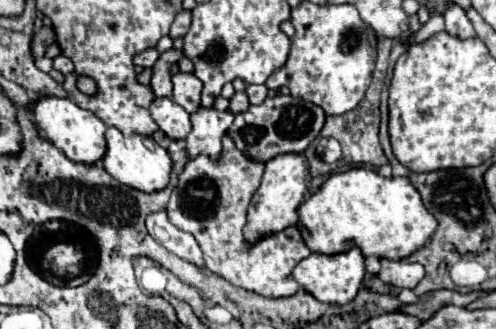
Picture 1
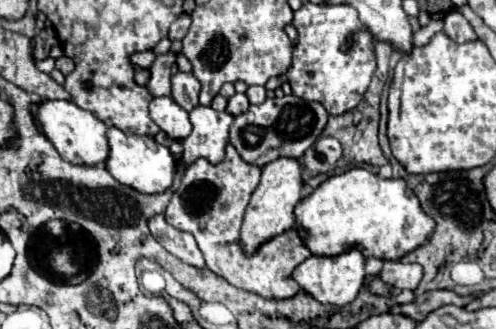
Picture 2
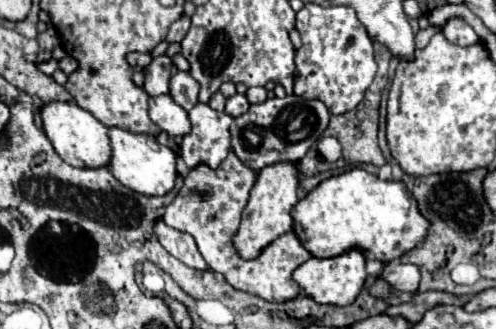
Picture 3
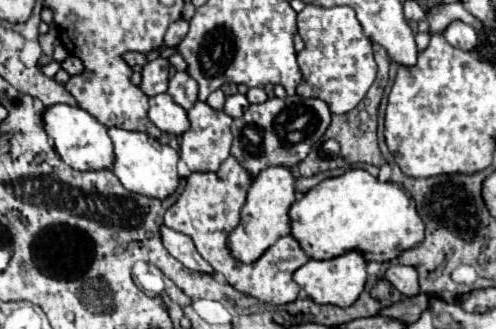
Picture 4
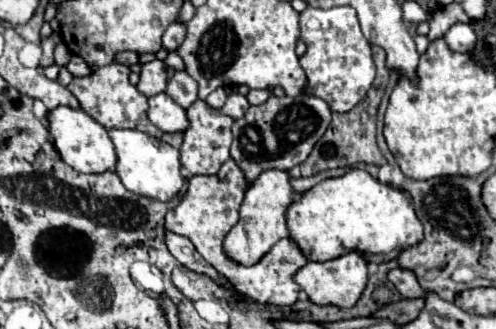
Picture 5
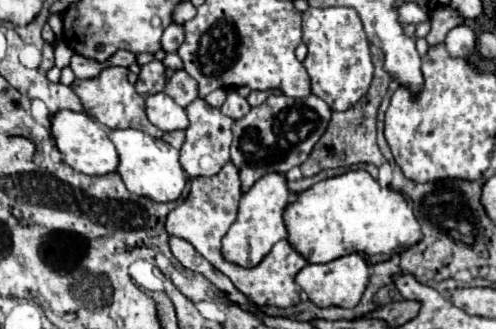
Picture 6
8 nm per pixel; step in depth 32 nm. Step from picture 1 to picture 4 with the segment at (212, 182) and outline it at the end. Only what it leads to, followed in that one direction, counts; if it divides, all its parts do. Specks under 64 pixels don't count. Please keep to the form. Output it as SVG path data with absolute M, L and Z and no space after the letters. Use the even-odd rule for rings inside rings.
M228 156L228 160L220 164L218 172L192 172L186 178L186 186L178 200L166 210L164 224L176 232L188 234L194 240L202 258L236 290L250 294L262 302L288 304L294 302L300 292L300 286L292 280L292 274L310 260L292 234L276 240L276 244L270 246L252 264L236 260L236 256L232 256L232 250L228 248L228 236L240 222L240 210L244 206L252 180L252 174L246 168L242 168L242 164L234 156Z

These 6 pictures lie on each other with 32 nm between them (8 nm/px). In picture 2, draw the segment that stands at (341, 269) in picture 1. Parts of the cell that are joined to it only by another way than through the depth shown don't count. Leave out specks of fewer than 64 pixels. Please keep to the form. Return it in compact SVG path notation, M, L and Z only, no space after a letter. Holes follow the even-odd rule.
M352 248L348 252L342 252L338 256L310 256L302 264L298 264L292 272L292 278L300 284L304 292L314 296L322 304L334 304L334 306L346 306L350 304L364 282L364 256L358 248Z

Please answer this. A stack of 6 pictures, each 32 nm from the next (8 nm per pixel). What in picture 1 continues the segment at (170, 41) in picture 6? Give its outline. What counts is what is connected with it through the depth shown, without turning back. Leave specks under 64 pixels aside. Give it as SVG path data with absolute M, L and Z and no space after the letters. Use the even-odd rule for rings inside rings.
M180 10L170 26L170 36L172 38L178 38L178 36L184 36L190 28L190 22L192 22L192 12L190 10Z

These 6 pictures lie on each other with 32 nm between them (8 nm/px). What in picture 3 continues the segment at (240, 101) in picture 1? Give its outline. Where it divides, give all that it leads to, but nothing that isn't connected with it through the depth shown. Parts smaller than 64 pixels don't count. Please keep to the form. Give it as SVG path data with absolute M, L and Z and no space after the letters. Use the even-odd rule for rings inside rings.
M234 94L234 96L230 96L230 98L228 98L224 112L236 118L236 116L240 116L240 114L248 112L248 108L250 108L250 104L248 104L248 98L246 98L244 94Z

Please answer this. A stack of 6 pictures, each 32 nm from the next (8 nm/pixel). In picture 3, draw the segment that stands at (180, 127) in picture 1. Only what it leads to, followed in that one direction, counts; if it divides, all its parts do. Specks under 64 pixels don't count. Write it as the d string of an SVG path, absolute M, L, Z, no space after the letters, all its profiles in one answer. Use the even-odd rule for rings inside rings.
M156 96L150 98L150 118L152 122L164 130L170 138L182 138L190 132L188 112L180 108L170 96Z

